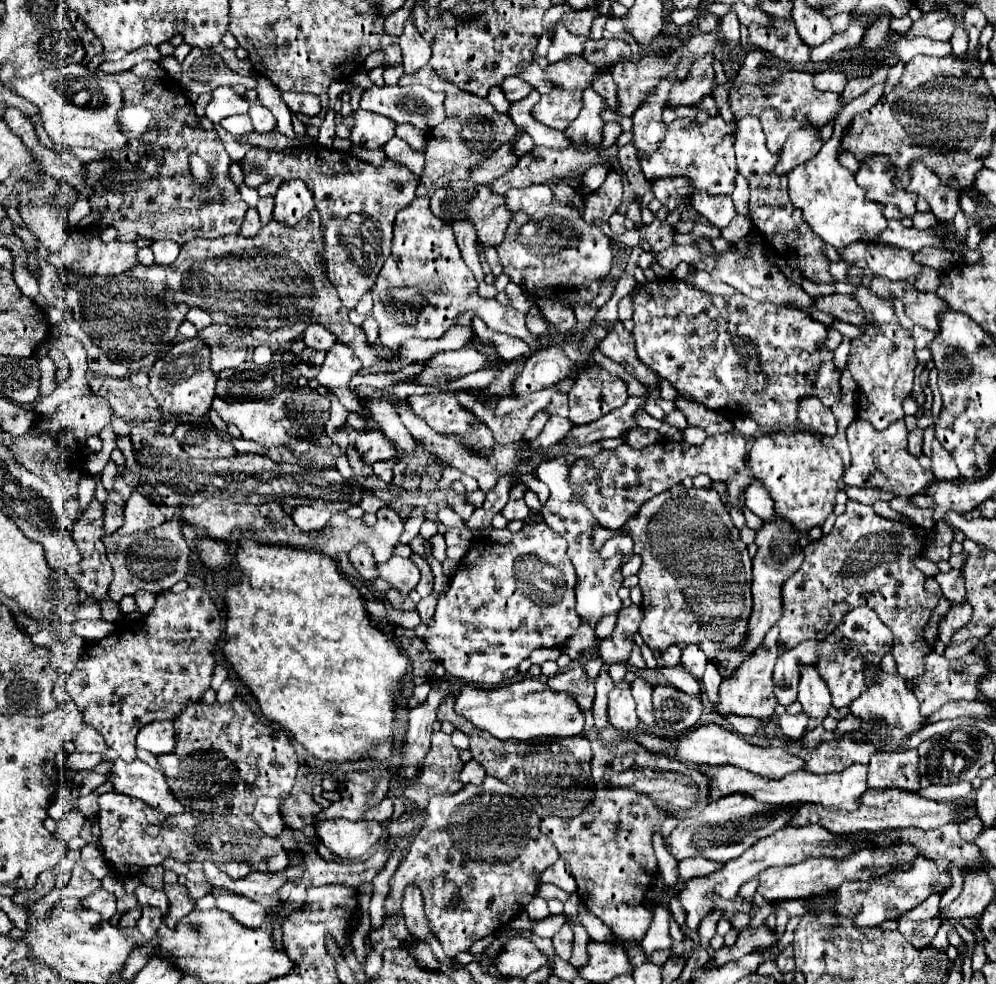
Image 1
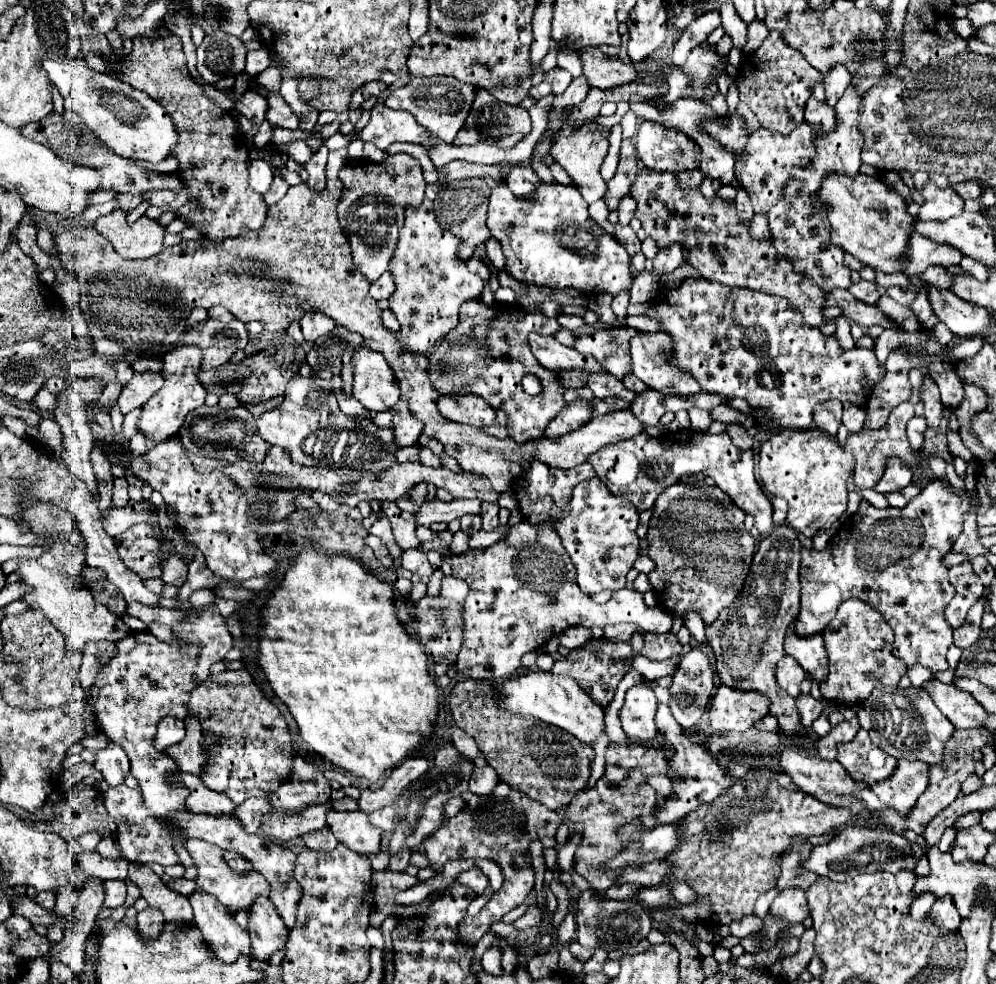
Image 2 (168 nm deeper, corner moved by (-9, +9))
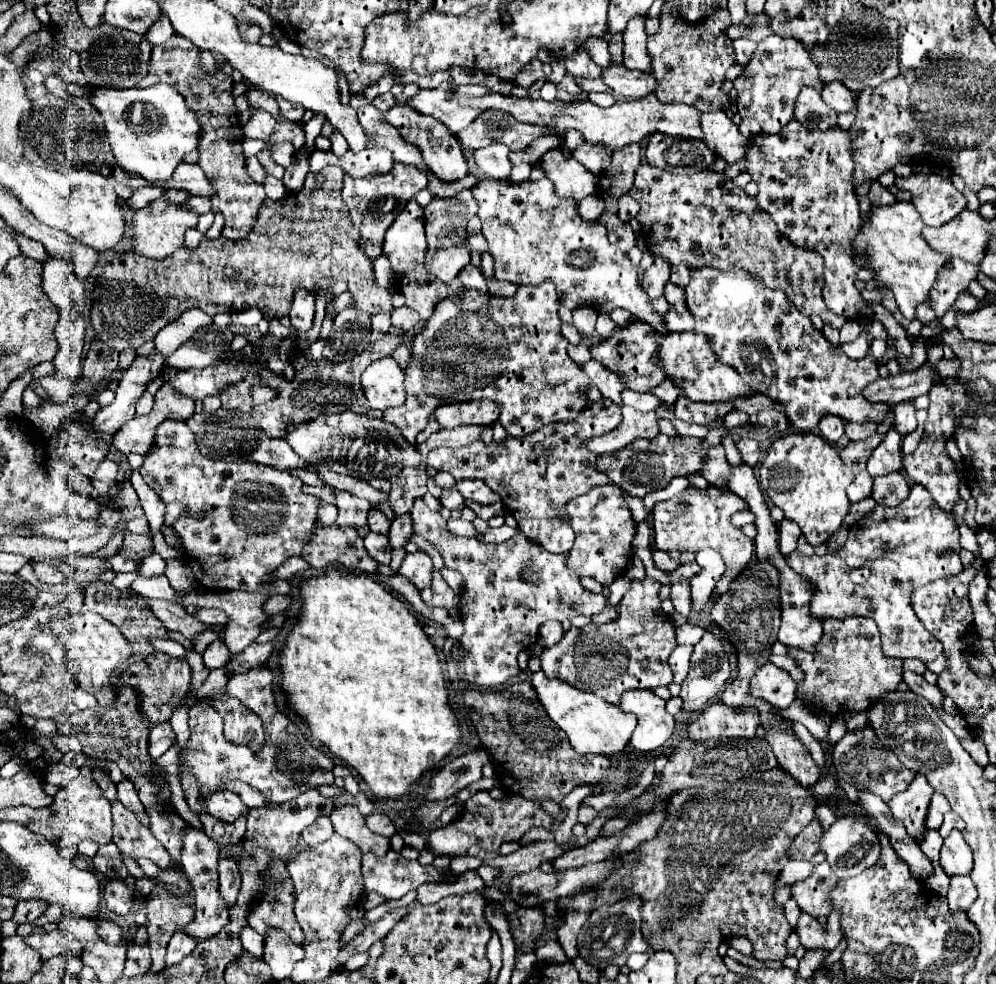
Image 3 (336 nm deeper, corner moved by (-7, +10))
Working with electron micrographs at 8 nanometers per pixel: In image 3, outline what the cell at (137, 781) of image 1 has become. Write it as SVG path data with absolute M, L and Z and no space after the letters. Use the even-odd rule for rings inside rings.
M228 790L208 794L206 804L208 804L210 814L214 814L216 818L222 818L226 822L234 822L234 818L238 818L238 814L242 814L242 816L248 814L248 808L240 800L240 796L234 792L228 792Z

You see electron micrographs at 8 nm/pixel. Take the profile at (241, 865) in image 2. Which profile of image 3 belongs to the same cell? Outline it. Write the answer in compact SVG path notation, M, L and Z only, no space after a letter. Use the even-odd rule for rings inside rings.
M222 856L218 864L218 872L220 872L220 894L228 902L228 906L232 906L234 898L238 898L240 884L242 884L238 862L230 856Z

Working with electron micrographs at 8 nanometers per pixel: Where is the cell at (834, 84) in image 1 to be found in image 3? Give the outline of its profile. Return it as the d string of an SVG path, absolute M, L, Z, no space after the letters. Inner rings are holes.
M828 82L824 84L824 90L822 90L822 100L832 108L836 110L838 114L840 112L848 112L854 104L854 94L842 84L842 82Z

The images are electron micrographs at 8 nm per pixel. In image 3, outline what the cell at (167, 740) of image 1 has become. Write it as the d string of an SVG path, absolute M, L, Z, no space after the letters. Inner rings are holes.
M160 722L158 726L152 726L150 736L148 736L148 742L150 742L148 752L150 752L150 756L154 760L158 760L174 744L174 740L176 740L176 734L170 728L170 722Z

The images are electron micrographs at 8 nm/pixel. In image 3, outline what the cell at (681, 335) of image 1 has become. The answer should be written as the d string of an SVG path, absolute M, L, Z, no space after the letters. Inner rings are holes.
M702 268L702 270L694 270L694 274L690 276L690 284L686 286L686 306L688 306L690 314L692 314L694 320L696 320L696 328L704 330L704 334L710 338L710 346L712 346L716 358L718 358L722 364L732 366L732 368L740 374L740 378L742 378L754 392L768 394L772 400L780 402L780 404L784 406L784 412L786 412L786 416L788 416L788 420L790 420L790 424L792 424L794 428L798 428L798 430L802 430L802 432L814 430L816 424L818 424L818 420L820 420L820 416L822 416L824 412L836 414L836 416L844 418L846 422L868 422L870 418L874 418L874 422L884 422L884 420L888 418L888 410L890 410L888 404L872 404L872 402L868 402L868 400L864 398L864 394L862 394L862 390L864 390L868 384L872 384L872 382L878 380L878 362L876 362L872 356L864 356L862 360L852 360L852 358L848 358L848 356L840 350L840 346L830 344L830 342L824 338L824 334L812 326L812 322L810 322L808 316L804 316L804 314L800 314L800 312L796 310L796 306L786 298L786 294L782 294L782 290L770 290L770 288L762 286L760 282L756 282L754 278L750 278L750 274L746 274L744 270L714 270L714 268Z

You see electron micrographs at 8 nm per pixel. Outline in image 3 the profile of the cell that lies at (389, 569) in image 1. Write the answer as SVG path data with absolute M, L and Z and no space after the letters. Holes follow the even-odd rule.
M418 550L414 554L406 554L398 574L410 578L422 590L422 588L430 586L430 580L432 580L432 560L422 550Z

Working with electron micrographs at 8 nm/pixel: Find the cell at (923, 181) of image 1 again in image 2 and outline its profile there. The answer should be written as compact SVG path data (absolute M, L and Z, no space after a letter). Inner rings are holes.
M928 183L922 189L924 203L918 209L920 221L944 221L964 209L962 197L954 189L938 189L934 183Z

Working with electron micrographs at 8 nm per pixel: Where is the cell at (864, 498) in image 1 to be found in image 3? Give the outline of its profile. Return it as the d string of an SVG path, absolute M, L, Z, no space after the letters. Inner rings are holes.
M890 428L886 438L880 442L880 446L874 450L874 454L868 460L868 472L870 476L884 476L892 472L902 470L902 436Z

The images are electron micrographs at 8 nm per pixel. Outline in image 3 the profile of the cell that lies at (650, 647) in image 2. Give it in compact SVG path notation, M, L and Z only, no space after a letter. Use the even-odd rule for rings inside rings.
M646 576L632 580L630 590L624 594L618 614L620 618L604 626L588 624L584 628L572 628L550 650L544 650L542 670L546 676L560 676L578 690L590 690L610 704L620 704L620 696L634 688L658 688L672 680L668 656L676 646L674 628L668 616L660 610L658 590L660 582Z

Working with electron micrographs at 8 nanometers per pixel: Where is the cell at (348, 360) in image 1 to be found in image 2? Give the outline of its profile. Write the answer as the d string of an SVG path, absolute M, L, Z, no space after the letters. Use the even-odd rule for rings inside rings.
M362 347L354 351L352 363L354 363L354 389L352 389L354 397L368 411L388 411L400 399L400 389L386 359L380 353Z

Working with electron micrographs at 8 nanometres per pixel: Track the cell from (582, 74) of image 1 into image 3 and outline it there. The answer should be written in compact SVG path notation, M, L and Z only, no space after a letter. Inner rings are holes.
M608 66L602 70L602 82L612 88L614 94L638 100L654 90L654 78L648 72L630 70L626 66Z

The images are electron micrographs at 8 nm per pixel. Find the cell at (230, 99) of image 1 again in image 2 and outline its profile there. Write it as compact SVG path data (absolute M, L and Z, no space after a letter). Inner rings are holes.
M246 91L242 99L236 101L236 111L248 117L254 125L260 125L266 119L266 111L268 111L266 97L262 97L256 91Z

